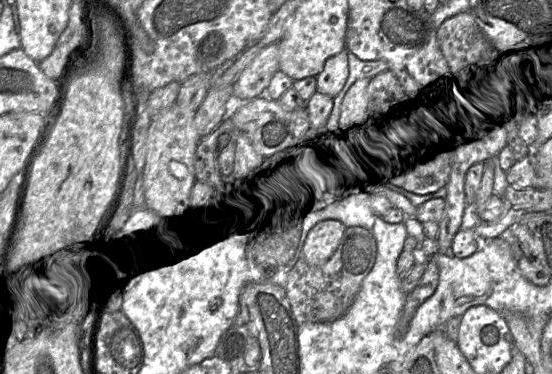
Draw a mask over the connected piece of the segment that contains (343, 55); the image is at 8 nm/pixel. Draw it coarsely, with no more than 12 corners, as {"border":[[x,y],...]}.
{"border":[[345,49],[327,59],[317,92],[332,98],[349,76]]}

